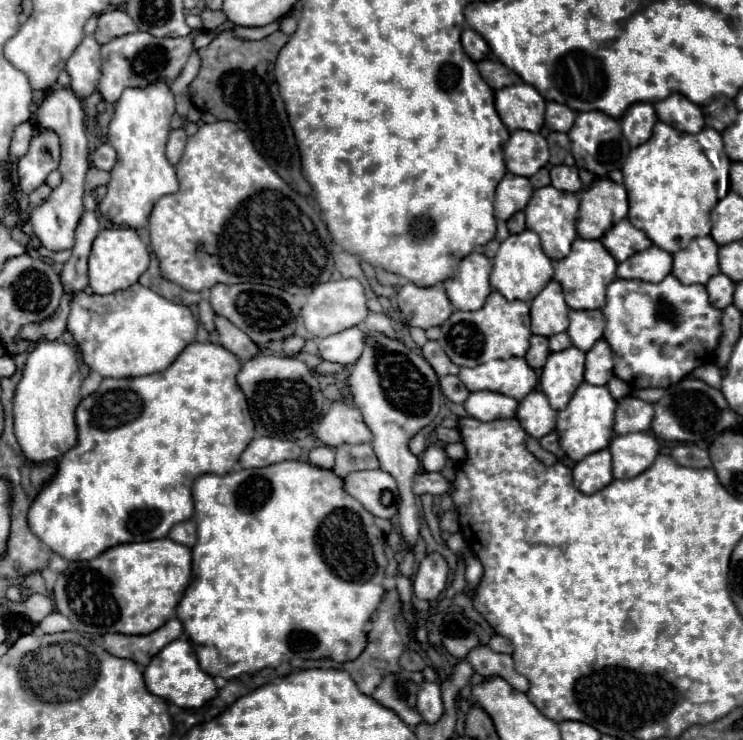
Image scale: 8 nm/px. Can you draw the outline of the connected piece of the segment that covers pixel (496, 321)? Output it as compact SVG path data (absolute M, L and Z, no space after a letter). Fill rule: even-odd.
M492 291L486 305L478 311L464 313L454 311L452 317L442 325L444 329L444 351L452 363L460 367L476 367L492 359L524 357L530 343L530 307L524 301L508 301L504 295Z

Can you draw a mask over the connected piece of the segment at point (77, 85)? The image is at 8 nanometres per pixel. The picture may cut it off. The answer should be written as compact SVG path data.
M86 35L72 57L66 61L66 71L70 75L70 89L86 99L98 89L100 79L100 45L92 35Z

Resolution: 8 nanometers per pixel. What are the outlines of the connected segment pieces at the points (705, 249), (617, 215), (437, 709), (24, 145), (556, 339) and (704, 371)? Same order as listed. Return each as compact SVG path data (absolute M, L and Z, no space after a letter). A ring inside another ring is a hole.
M710 235L698 237L696 241L692 241L692 245L688 245L688 249L682 249L674 255L672 275L680 279L684 285L704 285L716 273L720 273L718 245Z
M596 177L580 193L576 231L582 239L600 239L616 221L628 215L628 197L624 185L606 177Z
M428 681L420 683L416 711L422 715L424 723L436 723L444 715L442 695L440 695L440 687L436 683L428 683Z
M24 123L20 127L14 129L14 135L12 135L12 141L10 141L10 157L14 159L20 159L26 155L28 147L30 147L30 141L34 137L34 127L32 123Z
M558 333L558 335L552 335L550 337L550 349L552 351L564 351L568 347L572 347L568 333Z
M706 365L695 369L691 374L695 378L699 378L708 385L719 388L721 385L722 375L720 369L715 365Z

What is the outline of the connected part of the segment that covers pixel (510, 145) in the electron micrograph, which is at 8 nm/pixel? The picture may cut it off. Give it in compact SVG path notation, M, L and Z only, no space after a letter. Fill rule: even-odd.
M512 131L504 145L504 161L510 173L532 177L548 163L548 143L540 133Z

